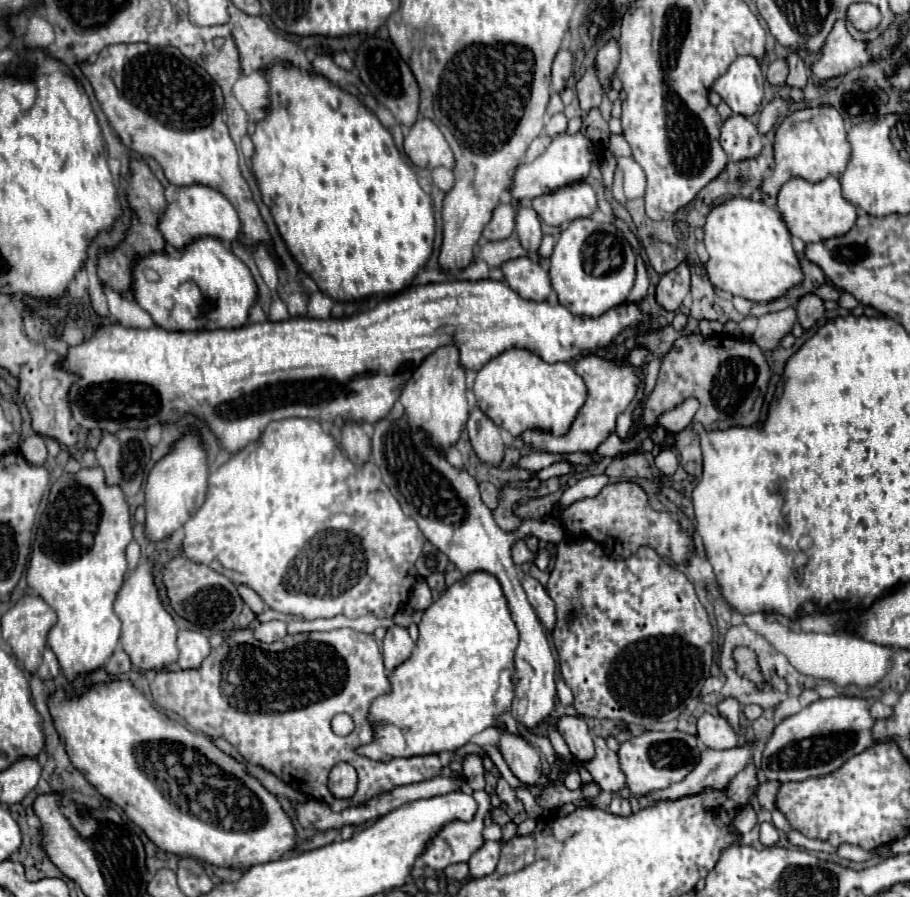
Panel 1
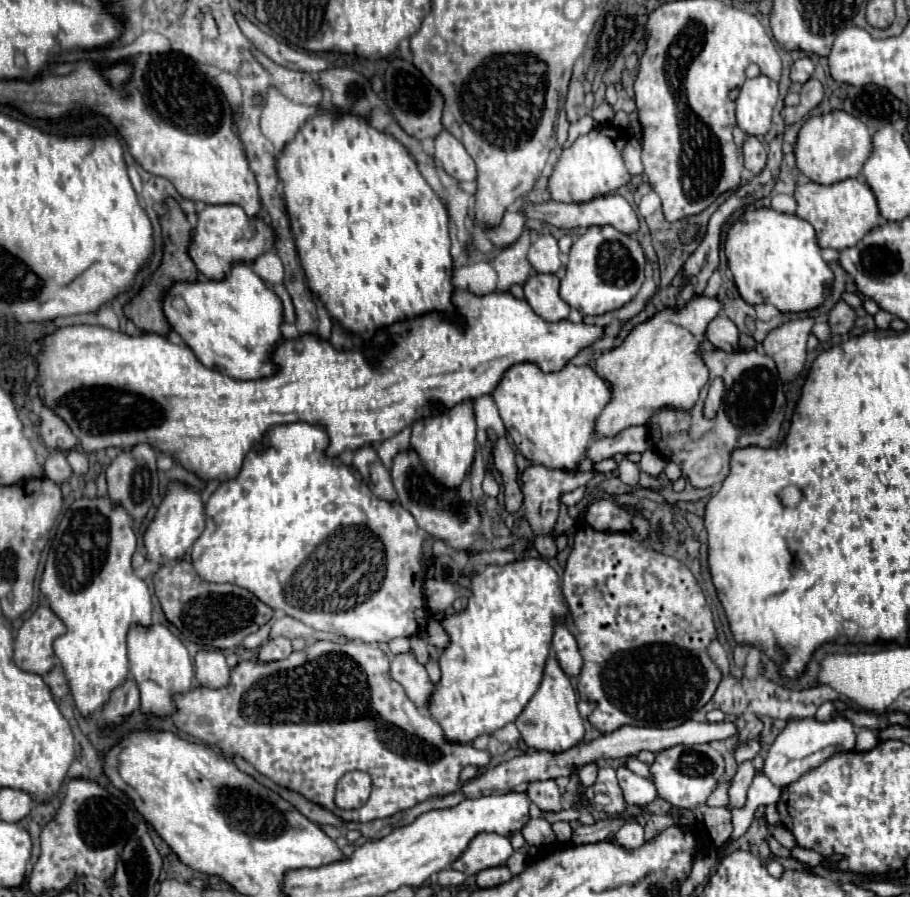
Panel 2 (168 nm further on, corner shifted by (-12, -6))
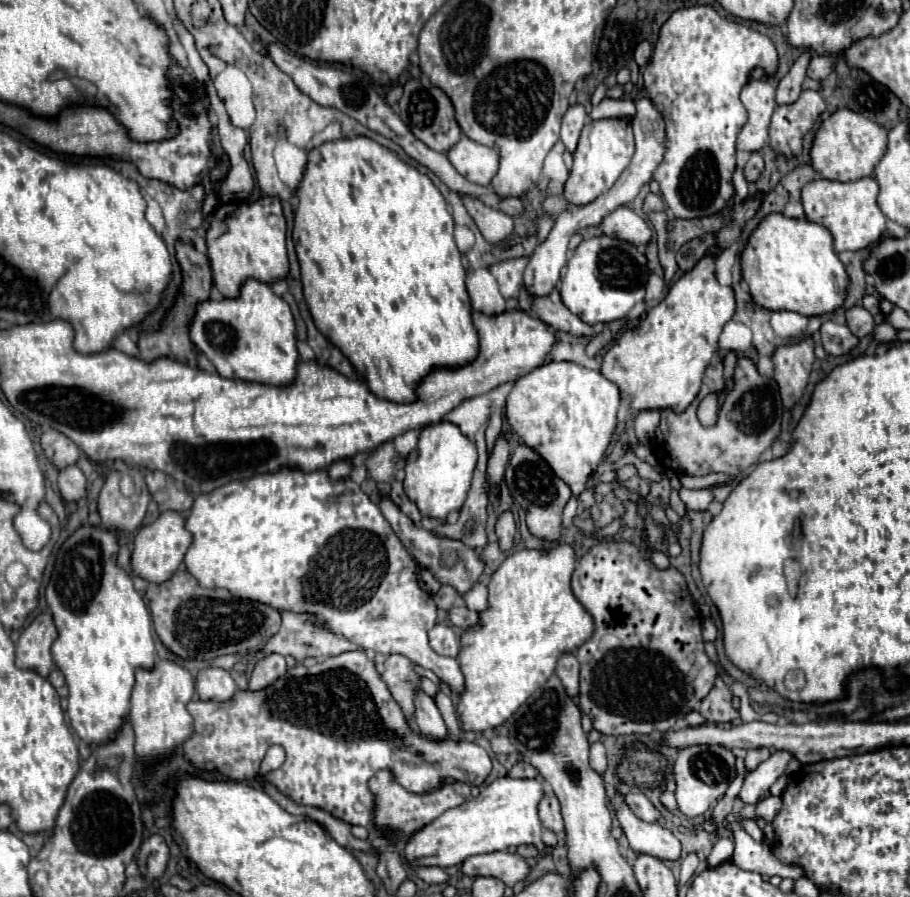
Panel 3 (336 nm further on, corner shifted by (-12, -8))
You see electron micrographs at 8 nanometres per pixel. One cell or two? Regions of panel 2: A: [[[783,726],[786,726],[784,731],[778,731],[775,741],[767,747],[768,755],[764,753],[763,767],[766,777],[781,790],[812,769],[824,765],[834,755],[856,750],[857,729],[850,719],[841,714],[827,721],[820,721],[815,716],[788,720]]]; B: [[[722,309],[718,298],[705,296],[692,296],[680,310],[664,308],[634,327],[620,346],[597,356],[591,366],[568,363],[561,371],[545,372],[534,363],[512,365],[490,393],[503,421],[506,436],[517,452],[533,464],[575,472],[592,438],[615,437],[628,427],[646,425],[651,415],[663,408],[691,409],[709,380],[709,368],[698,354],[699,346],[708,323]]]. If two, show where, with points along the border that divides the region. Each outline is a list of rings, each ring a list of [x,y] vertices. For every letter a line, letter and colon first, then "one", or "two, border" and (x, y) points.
A: one
B: two, border (592, 365), (610, 392), (610, 397), (594, 421), (596, 436)

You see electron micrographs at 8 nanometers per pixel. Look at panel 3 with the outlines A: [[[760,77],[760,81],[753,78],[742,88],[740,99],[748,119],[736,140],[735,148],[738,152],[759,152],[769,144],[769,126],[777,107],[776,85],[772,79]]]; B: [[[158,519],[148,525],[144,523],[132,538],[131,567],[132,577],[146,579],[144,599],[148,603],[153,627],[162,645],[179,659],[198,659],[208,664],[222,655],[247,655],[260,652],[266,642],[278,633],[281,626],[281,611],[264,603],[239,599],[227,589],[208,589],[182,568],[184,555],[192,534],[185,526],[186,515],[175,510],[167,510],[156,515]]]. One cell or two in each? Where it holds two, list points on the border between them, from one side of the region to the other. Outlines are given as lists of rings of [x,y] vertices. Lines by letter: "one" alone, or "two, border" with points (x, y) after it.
A: one
B: two, border (182, 568), (179, 568), (166, 580), (159, 583), (146, 583)

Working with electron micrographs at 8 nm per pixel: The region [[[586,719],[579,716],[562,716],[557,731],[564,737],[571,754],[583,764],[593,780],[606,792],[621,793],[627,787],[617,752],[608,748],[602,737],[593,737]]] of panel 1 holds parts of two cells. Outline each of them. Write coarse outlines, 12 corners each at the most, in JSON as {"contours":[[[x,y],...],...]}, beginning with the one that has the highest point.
{"contours":[[[562,716],[557,731],[581,764],[595,760],[586,719]],[[593,738],[595,760],[583,764],[606,792],[627,787],[617,752]]]}

